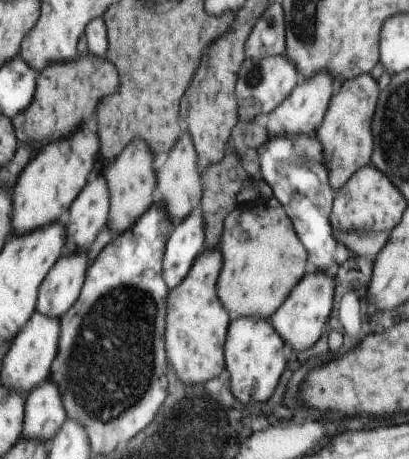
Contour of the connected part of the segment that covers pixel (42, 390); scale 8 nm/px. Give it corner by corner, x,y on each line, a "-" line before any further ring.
46,377
24,395
24,439
48,443
66,419
61,391
52,379

